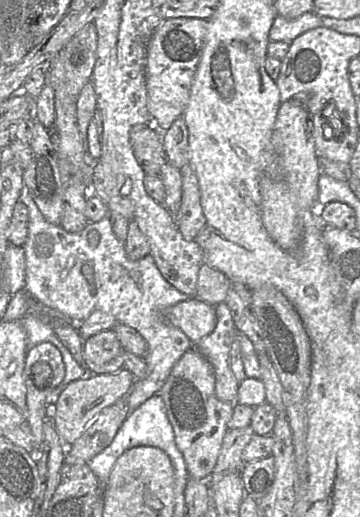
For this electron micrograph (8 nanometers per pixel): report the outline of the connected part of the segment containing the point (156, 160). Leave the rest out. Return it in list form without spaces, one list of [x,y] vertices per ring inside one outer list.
[[[138,124],[131,129],[130,143],[145,175],[160,176],[161,168],[167,162],[162,135],[152,130],[148,124]]]

